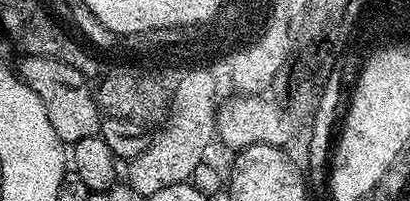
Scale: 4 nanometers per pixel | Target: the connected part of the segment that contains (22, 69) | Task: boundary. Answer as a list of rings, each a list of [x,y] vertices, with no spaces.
[[[23,56],[23,61],[16,65],[16,72],[23,83],[32,87],[48,111],[52,129],[63,143],[73,143],[85,137],[95,136],[100,126],[100,105],[96,93],[90,90],[91,82],[80,71],[61,62],[60,59]]]

